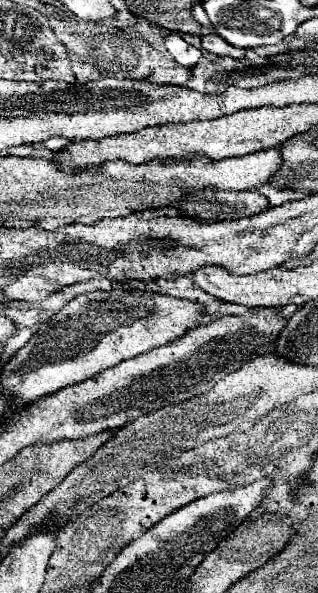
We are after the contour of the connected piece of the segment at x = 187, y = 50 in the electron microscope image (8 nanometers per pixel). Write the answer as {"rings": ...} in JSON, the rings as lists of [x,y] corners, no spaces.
{"rings":[[[172,33],[166,37],[164,41],[166,49],[170,51],[170,55],[174,57],[174,61],[182,67],[194,67],[200,59],[202,59],[202,51],[196,49],[194,45],[186,43],[178,33]]]}

